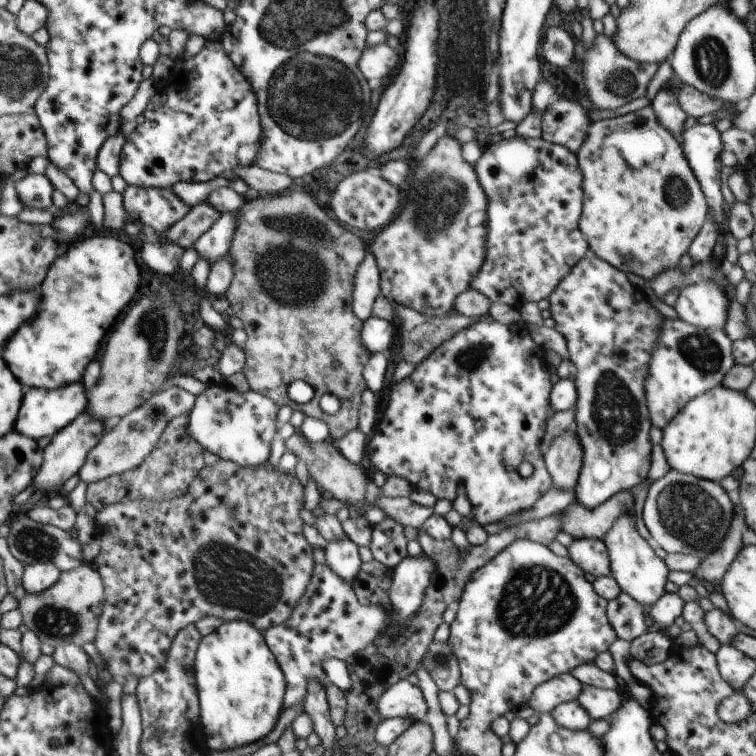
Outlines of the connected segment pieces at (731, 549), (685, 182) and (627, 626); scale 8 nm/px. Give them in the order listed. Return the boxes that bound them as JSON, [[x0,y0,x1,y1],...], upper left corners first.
[[693,505,745,591],[576,104,709,282],[607,592,650,642]]

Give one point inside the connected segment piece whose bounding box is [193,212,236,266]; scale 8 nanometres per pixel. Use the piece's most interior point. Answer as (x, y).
(214, 245)

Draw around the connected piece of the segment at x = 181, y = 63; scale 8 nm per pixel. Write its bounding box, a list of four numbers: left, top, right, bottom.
[119,41,262,188]

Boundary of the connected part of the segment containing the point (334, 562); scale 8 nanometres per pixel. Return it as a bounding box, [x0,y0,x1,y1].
[325,537,361,584]

